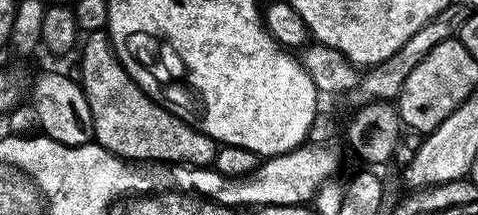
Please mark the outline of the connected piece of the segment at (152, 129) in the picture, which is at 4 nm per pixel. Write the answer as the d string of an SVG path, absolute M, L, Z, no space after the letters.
M101 30L99 32L90 32L83 37L82 46L84 42L84 49L80 52L80 76L78 75L78 83L84 89L86 94L86 102L90 102L90 114L94 114L94 130L92 131L95 143L101 144L103 148L109 148L115 156L120 156L124 160L134 160L137 162L159 162L161 164L186 164L189 168L207 168L216 159L218 145L216 141L211 140L205 132L199 132L193 124L188 124L182 118L178 118L172 112L167 112L163 104L156 100L151 100L147 94L140 89L134 82L134 78L130 78L130 74L122 66L120 59L116 57L116 51L112 49L112 41L108 39L107 31Z

